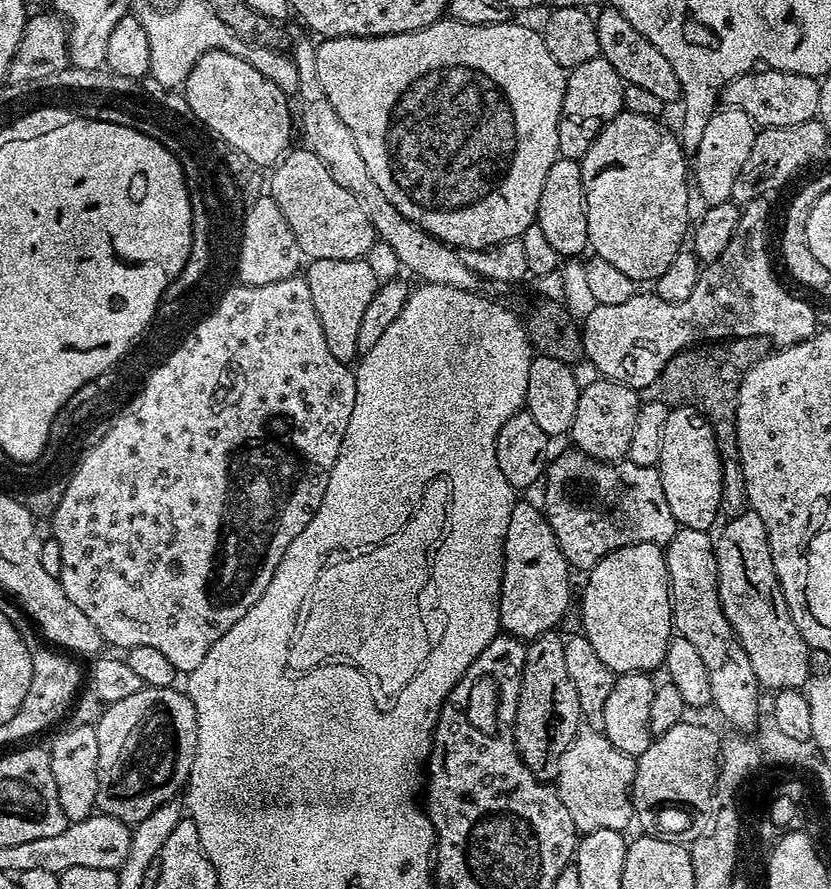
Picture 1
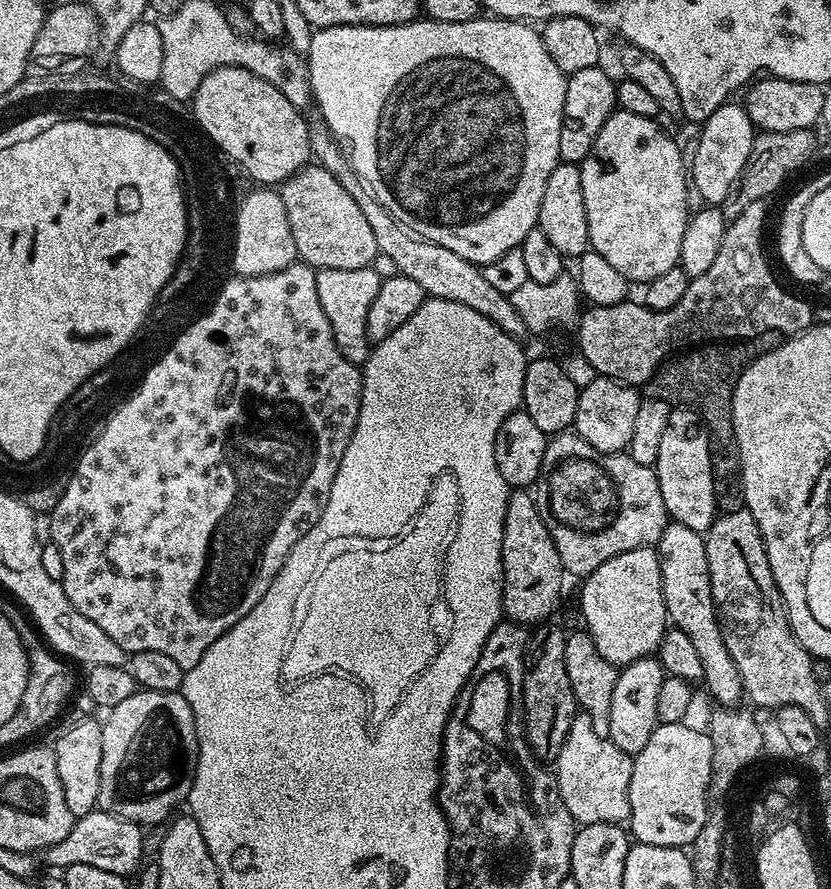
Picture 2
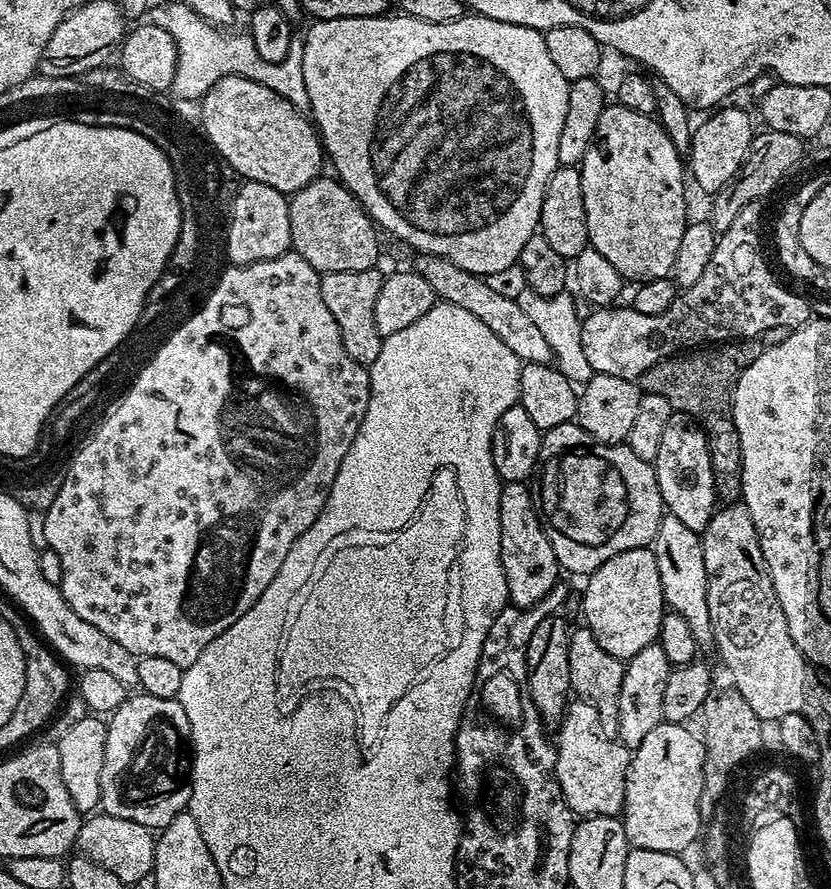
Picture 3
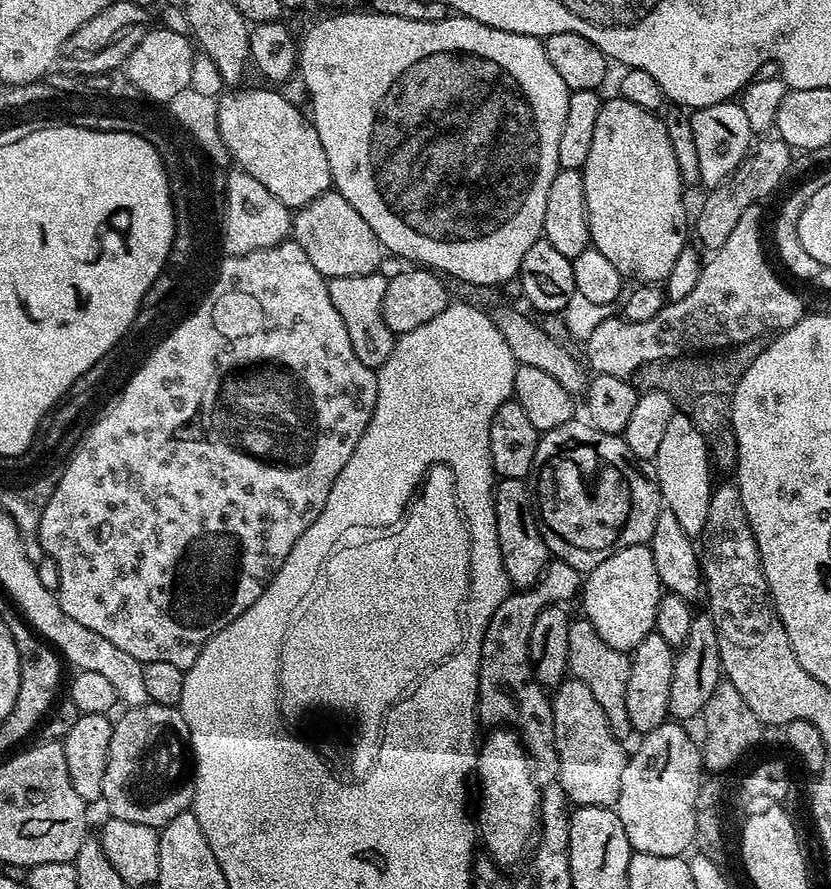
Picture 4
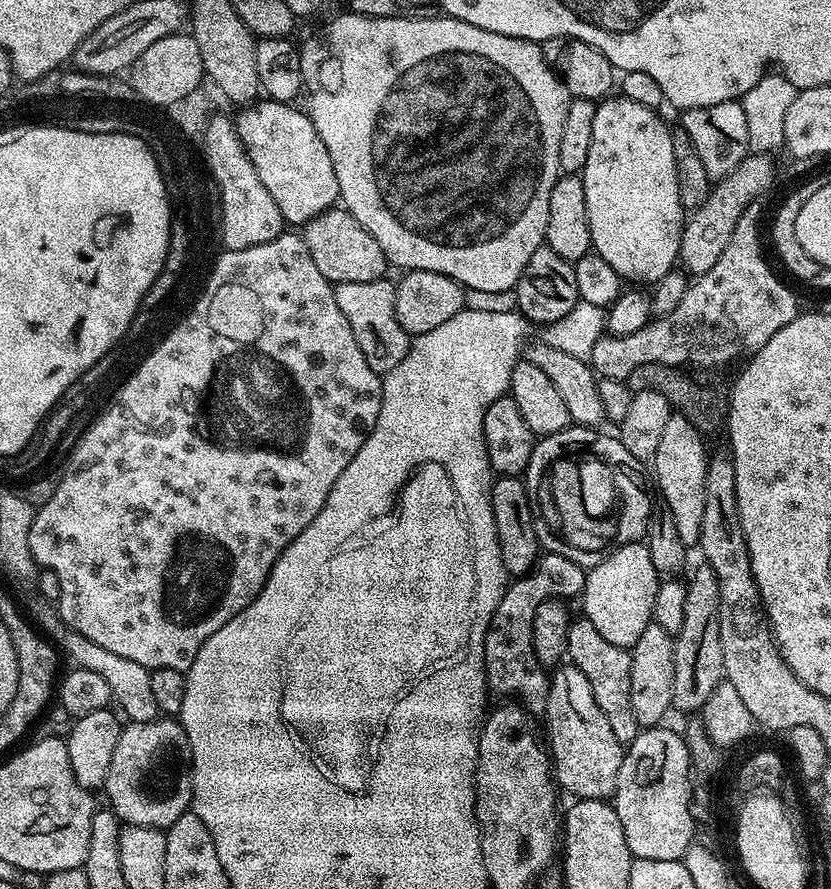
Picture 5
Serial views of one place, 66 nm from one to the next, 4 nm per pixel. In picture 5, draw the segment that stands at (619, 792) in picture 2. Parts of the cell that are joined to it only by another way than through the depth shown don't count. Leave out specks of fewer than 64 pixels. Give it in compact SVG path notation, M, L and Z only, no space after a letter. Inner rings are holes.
M561 663L551 673L548 682L548 701L542 719L548 723L546 740L550 745L550 759L554 765L554 779L557 785L563 791L565 788L576 800L608 800L615 793L618 770L622 766L626 748L618 742L618 738L614 738L614 729L611 728L606 714L602 714L598 702L594 702L594 690L590 690L586 674L582 674L582 670L578 670L572 663Z

